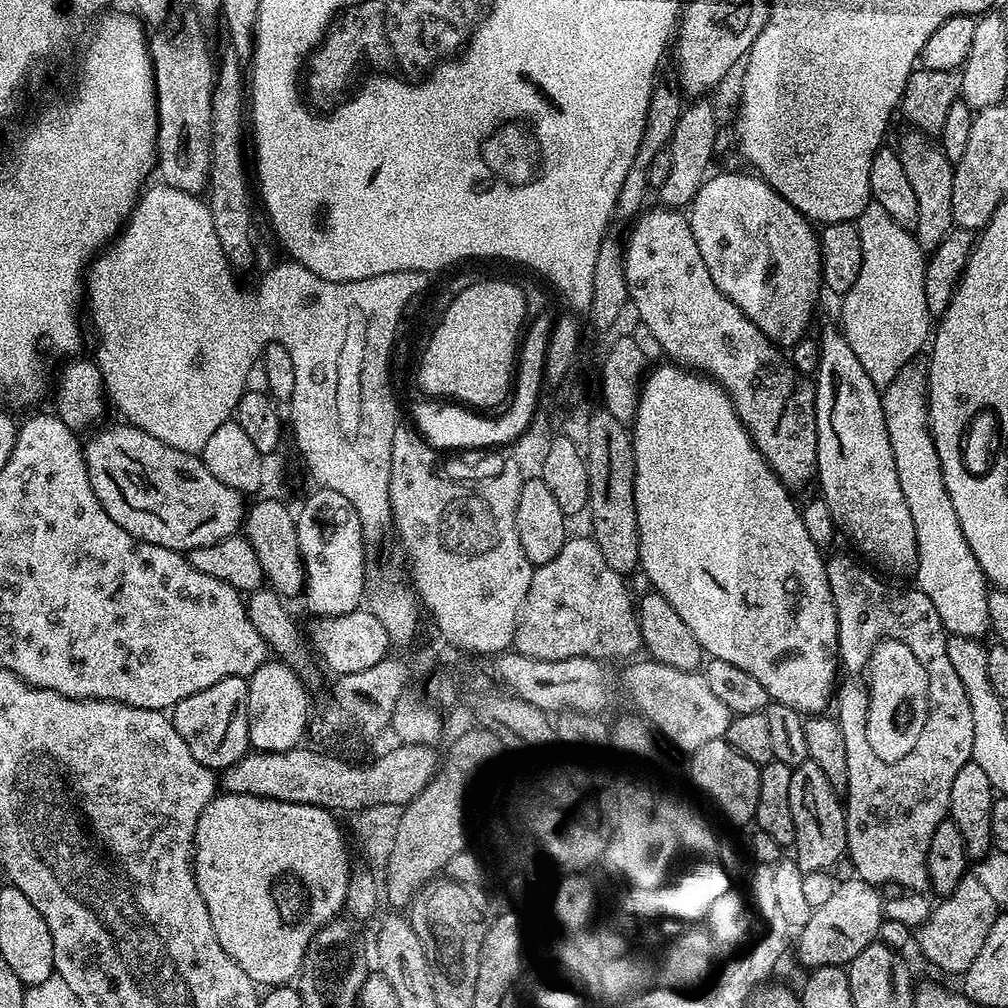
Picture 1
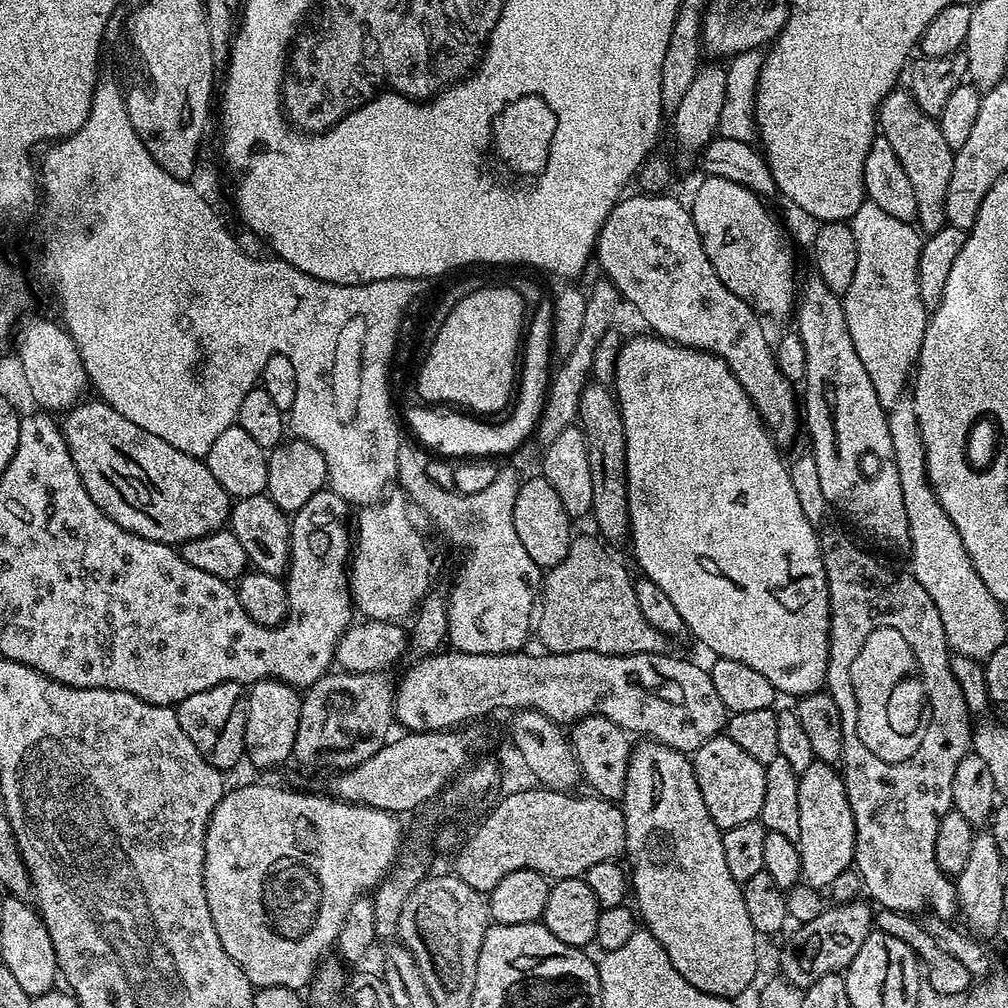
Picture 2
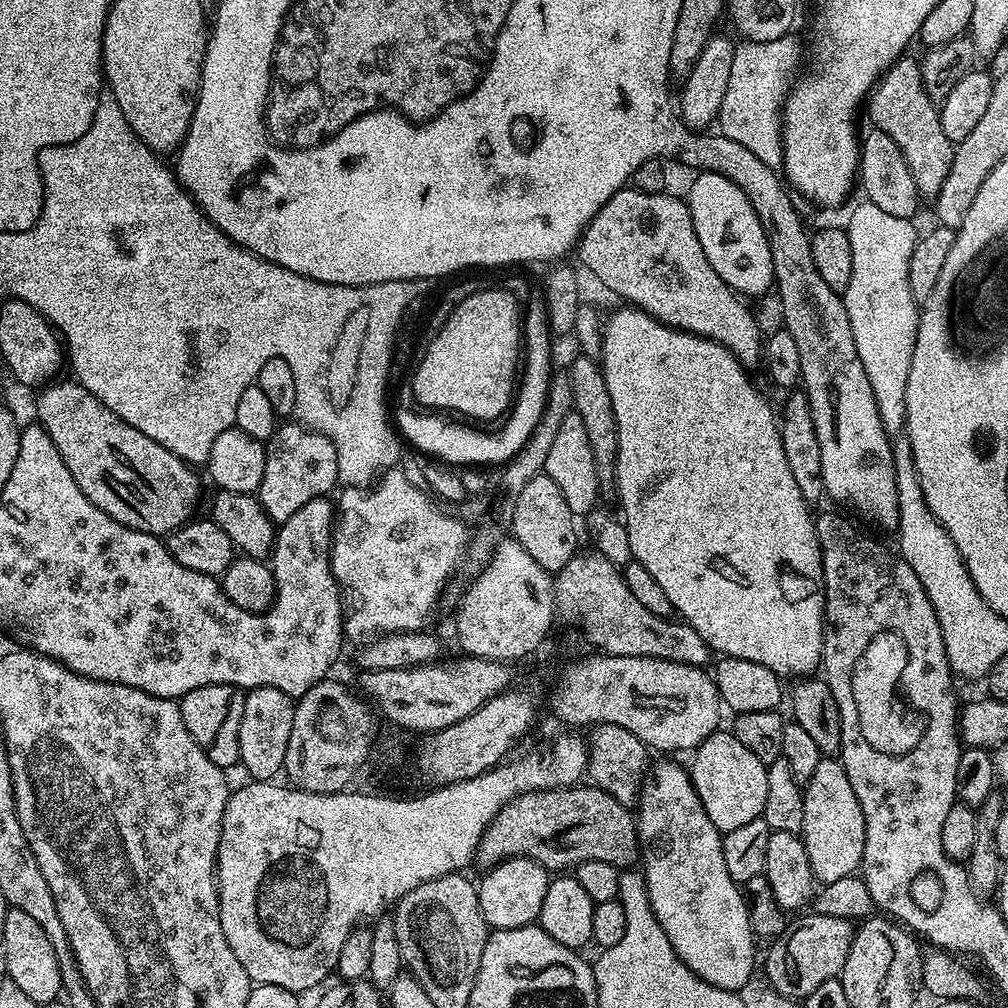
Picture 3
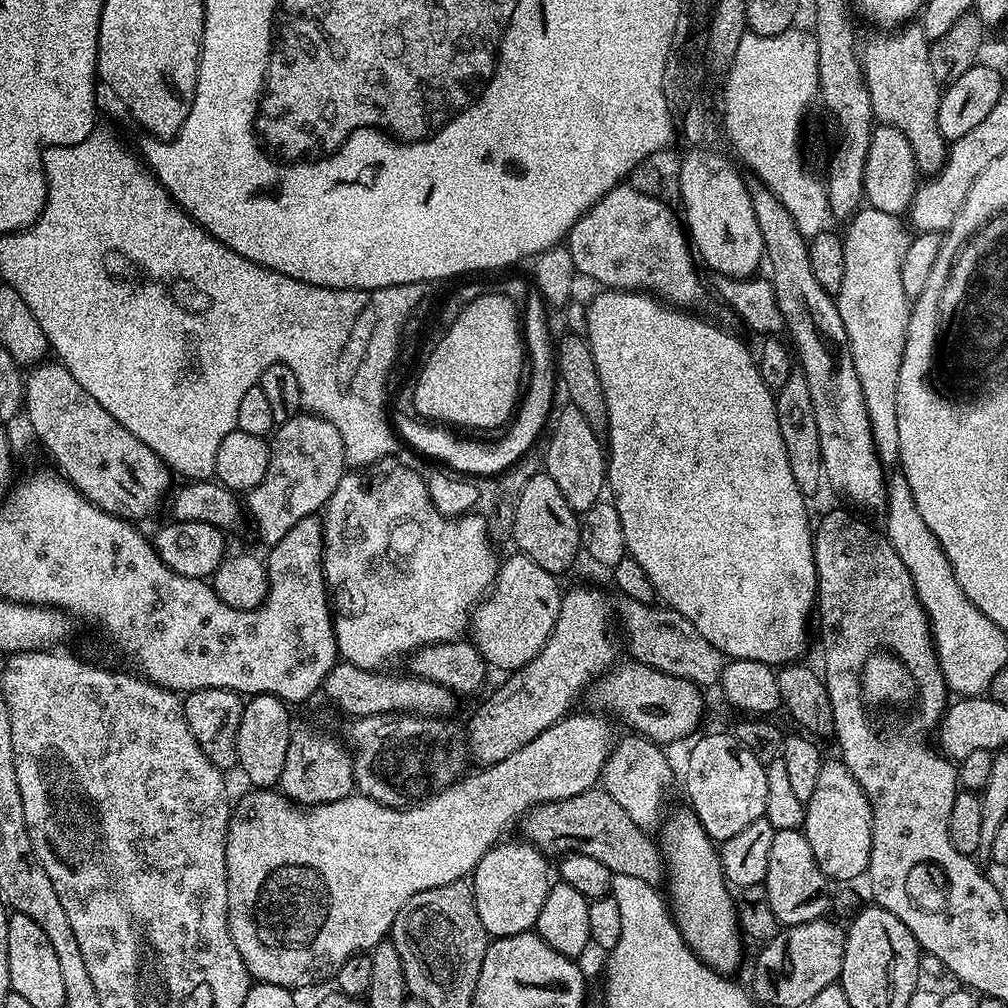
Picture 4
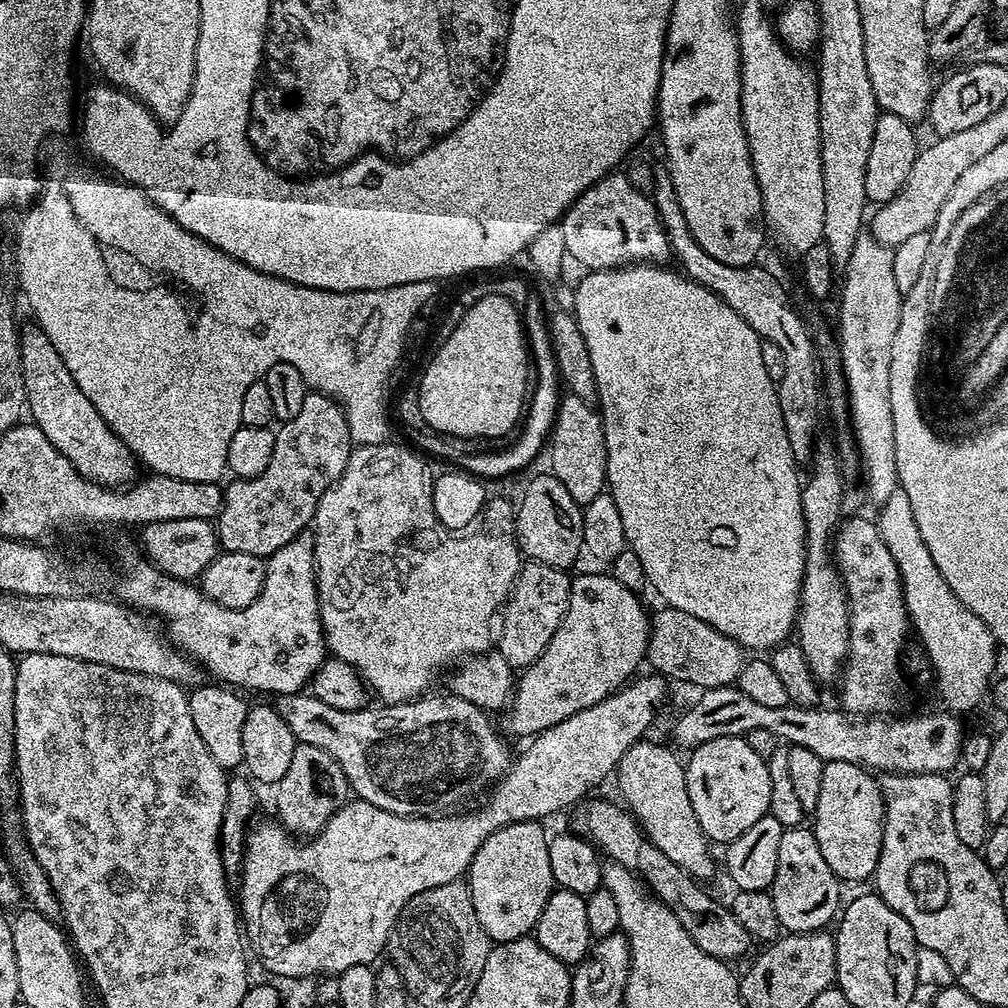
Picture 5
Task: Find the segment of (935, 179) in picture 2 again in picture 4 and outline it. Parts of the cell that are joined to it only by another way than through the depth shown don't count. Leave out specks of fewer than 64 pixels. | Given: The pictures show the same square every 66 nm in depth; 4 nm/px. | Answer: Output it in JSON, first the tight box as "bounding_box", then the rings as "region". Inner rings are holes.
{"bounding_box":[862,22,949,174],"region":[[[908,22],[897,32],[888,32],[885,36],[876,36],[862,48],[862,67],[864,81],[870,94],[870,106],[873,117],[881,124],[889,124],[902,134],[906,134],[906,142],[910,142],[910,150],[914,150],[914,162],[921,173],[935,174],[948,161],[949,141],[938,130],[938,106],[942,95],[942,86],[934,78],[934,70],[930,70],[930,42],[921,30],[919,23]]]}

